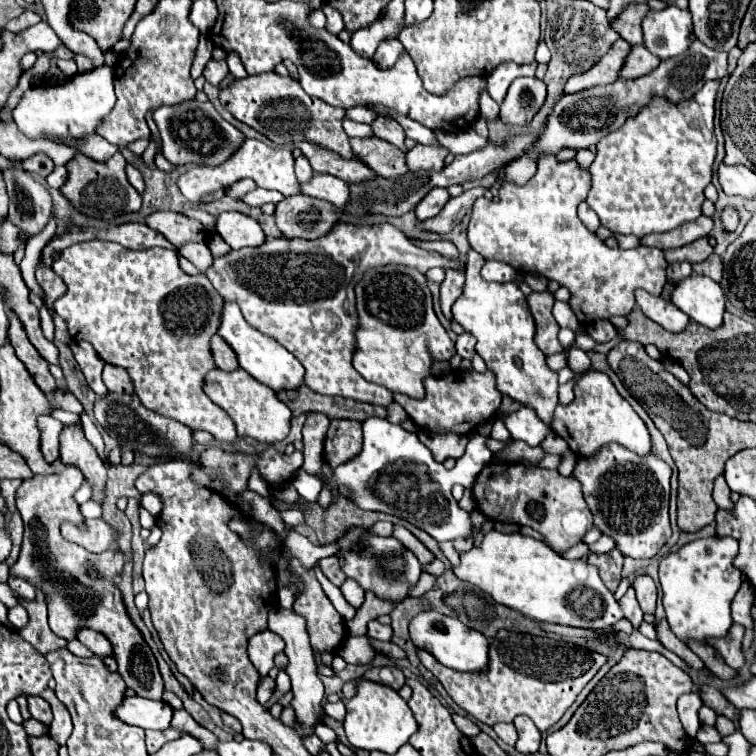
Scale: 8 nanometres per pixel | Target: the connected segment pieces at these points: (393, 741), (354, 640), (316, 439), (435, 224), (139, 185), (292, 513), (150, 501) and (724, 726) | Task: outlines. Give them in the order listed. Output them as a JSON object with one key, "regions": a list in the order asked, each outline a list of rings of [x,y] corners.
{"regions":[[[[358,680],[358,692],[354,698],[346,702],[346,718],[344,718],[344,732],[352,748],[358,750],[378,750],[386,754],[398,752],[400,746],[408,742],[408,738],[418,730],[418,722],[408,708],[406,700],[398,696],[396,690],[390,686],[382,686],[370,680]]],[[[348,636],[336,654],[348,664],[370,664],[376,656],[376,650],[370,646],[368,636]]],[[[308,414],[308,420],[304,424],[304,470],[310,472],[310,474],[316,474],[318,476],[322,474],[320,472],[320,466],[322,466],[322,444],[324,444],[324,436],[326,436],[326,430],[328,430],[328,416],[324,414]]],[[[472,188],[468,192],[464,192],[462,196],[456,196],[456,198],[450,198],[446,202],[446,206],[440,210],[438,216],[430,218],[430,220],[424,220],[418,224],[420,230],[426,230],[426,232],[438,232],[438,234],[446,234],[450,232],[456,224],[460,224],[460,220],[464,218],[466,212],[470,212],[474,200],[478,196],[484,196],[484,188]]],[[[126,166],[126,174],[128,174],[128,180],[130,180],[130,184],[142,194],[144,192],[144,180],[142,180],[142,174],[134,168],[134,166]]],[[[286,510],[286,512],[280,512],[282,514],[282,518],[284,518],[284,522],[288,522],[288,526],[300,526],[300,524],[306,524],[306,520],[304,520],[304,514],[302,512],[298,512],[298,510]]],[[[144,494],[140,498],[140,506],[144,510],[148,510],[152,516],[158,516],[160,514],[160,498],[158,496],[152,496],[152,494]]],[[[718,716],[714,728],[718,730],[718,734],[720,734],[722,738],[724,738],[724,736],[730,736],[730,734],[736,732],[736,724],[734,724],[730,718],[726,718],[726,716]]]]}

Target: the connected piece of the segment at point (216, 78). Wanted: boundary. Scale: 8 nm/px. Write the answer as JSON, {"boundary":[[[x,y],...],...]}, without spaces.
{"boundary":[[[210,60],[204,68],[204,78],[212,84],[212,86],[218,86],[220,80],[228,74],[228,66],[226,66],[226,60]]]}

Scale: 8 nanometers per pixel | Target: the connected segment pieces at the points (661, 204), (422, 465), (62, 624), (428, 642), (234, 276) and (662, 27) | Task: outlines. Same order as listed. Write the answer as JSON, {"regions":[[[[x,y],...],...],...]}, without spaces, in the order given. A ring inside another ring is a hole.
{"regions":[[[[704,84],[692,100],[684,100],[684,104],[678,104],[676,108],[668,104],[652,104],[652,108],[644,108],[640,116],[628,120],[620,132],[610,132],[604,140],[600,140],[596,158],[590,166],[592,190],[586,202],[598,214],[602,226],[614,234],[634,234],[642,238],[652,232],[668,232],[700,216],[700,206],[704,202],[702,190],[712,180],[712,164],[716,156],[712,124],[716,90],[718,84]]],[[[384,418],[364,420],[364,448],[354,460],[340,464],[334,472],[324,464],[322,472],[334,488],[348,486],[354,492],[354,504],[362,510],[376,510],[394,514],[402,520],[408,520],[416,528],[428,532],[434,540],[446,542],[456,538],[470,536],[470,512],[462,510],[452,498],[450,488],[454,484],[472,486],[478,472],[490,464],[492,452],[486,448],[486,436],[476,434],[470,438],[464,456],[456,462],[452,470],[446,470],[440,462],[432,460],[432,454],[418,436],[406,432],[402,426],[392,424]]],[[[64,466],[58,474],[40,476],[36,474],[30,480],[24,480],[16,492],[15,500],[18,512],[24,520],[24,542],[18,562],[10,568],[12,574],[26,578],[34,588],[46,594],[48,604],[48,620],[50,628],[56,636],[64,640],[74,640],[76,628],[88,626],[100,630],[108,642],[112,644],[112,656],[118,662],[118,674],[122,676],[126,688],[134,690],[136,696],[160,700],[164,690],[162,676],[158,672],[156,658],[142,634],[136,630],[132,620],[126,614],[122,604],[120,590],[112,582],[112,576],[118,576],[124,568],[124,554],[116,550],[106,550],[102,554],[92,554],[86,548],[66,542],[60,534],[60,524],[64,520],[76,522],[82,526],[82,514],[78,512],[78,504],[74,502],[74,492],[82,486],[82,472],[72,466]],[[90,568],[100,570],[100,576],[90,576]]],[[[428,610],[410,622],[410,638],[416,648],[430,652],[440,664],[460,672],[484,672],[488,668],[488,638],[456,618]]],[[[336,224],[332,232],[324,234],[318,240],[290,240],[290,238],[272,238],[254,248],[240,248],[230,250],[230,254],[214,258],[212,266],[206,272],[206,278],[212,282],[216,292],[224,298],[224,302],[240,304],[244,318],[256,330],[272,336],[278,344],[282,344],[288,352],[292,352],[300,364],[304,366],[304,384],[318,394],[328,396],[342,396],[360,402],[370,402],[378,406],[388,406],[392,402],[392,392],[384,386],[376,386],[364,380],[352,368],[352,348],[356,344],[354,330],[356,330],[356,298],[354,298],[354,282],[360,280],[362,272],[374,266],[384,264],[402,264],[410,268],[418,268],[420,272],[428,272],[434,266],[450,268],[450,270],[464,270],[466,258],[450,260],[440,256],[438,252],[428,252],[414,246],[398,228],[392,224],[380,226],[352,226],[352,224]]],[[[666,6],[664,10],[650,10],[642,20],[644,46],[660,60],[678,56],[696,40],[692,36],[692,16],[688,10]]]]}

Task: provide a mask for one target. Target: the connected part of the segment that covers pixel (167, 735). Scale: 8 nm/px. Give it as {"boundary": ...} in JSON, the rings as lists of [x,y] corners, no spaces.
{"boundary":[[[168,728],[168,730],[146,730],[146,748],[150,754],[154,754],[156,750],[160,750],[166,742],[170,740],[176,740],[180,736],[180,732],[176,732],[174,728]]]}

